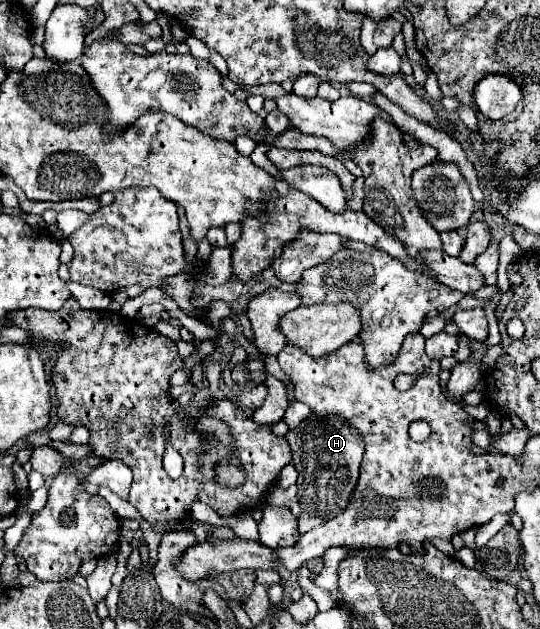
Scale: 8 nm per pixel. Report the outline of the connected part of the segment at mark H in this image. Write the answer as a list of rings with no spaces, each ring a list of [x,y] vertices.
[[[310,413],[296,429],[288,431],[286,441],[292,447],[292,463],[298,471],[298,503],[302,507],[300,535],[304,535],[346,507],[346,499],[350,499],[350,491],[358,481],[364,441],[362,435],[344,419],[338,419],[338,415],[320,417],[316,413]]]

